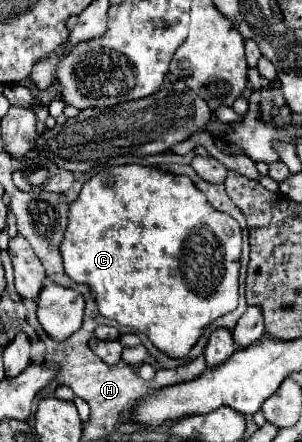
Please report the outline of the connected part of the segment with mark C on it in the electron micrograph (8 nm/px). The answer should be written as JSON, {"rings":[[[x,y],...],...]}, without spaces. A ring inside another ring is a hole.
{"rings":[[[128,164],[128,166],[116,166],[116,168],[106,170],[106,172],[98,172],[90,180],[84,182],[80,196],[72,204],[72,210],[68,214],[68,228],[66,228],[60,252],[62,252],[62,258],[64,258],[66,274],[78,284],[88,284],[90,290],[96,294],[96,304],[98,304],[98,310],[100,310],[102,316],[106,316],[110,320],[116,320],[122,326],[130,326],[138,332],[144,332],[160,352],[164,352],[172,358],[184,358],[192,350],[192,346],[198,342],[198,338],[204,334],[208,324],[212,324],[216,318],[232,312],[238,306],[240,246],[242,246],[240,224],[234,218],[228,218],[226,214],[208,206],[208,200],[192,184],[192,180],[188,176],[176,176],[176,174],[170,174],[170,172],[162,174],[156,168]]]}

